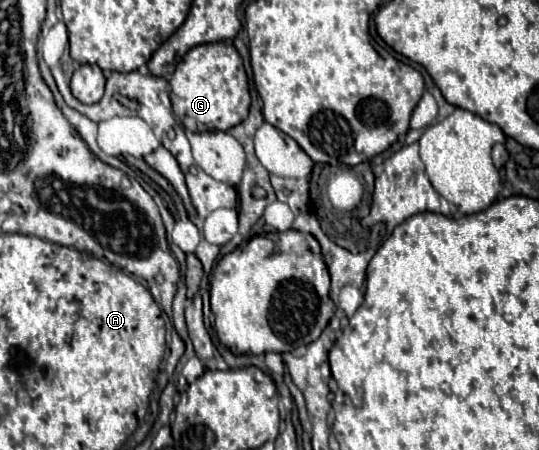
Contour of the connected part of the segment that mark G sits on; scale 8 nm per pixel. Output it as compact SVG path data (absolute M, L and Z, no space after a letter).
M226 41L192 47L170 79L170 99L176 119L190 131L226 131L248 117L250 93L242 57Z

